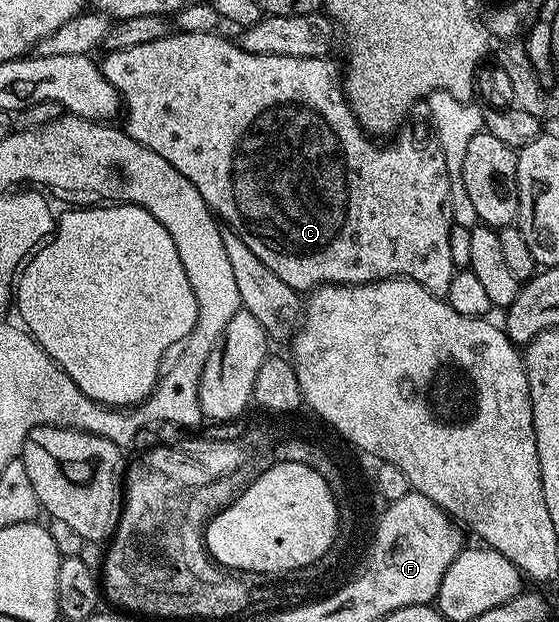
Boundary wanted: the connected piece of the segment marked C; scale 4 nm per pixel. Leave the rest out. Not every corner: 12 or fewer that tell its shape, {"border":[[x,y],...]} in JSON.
{"border":[[105,52],[122,128],[291,289],[447,298],[427,120],[328,57]]}

